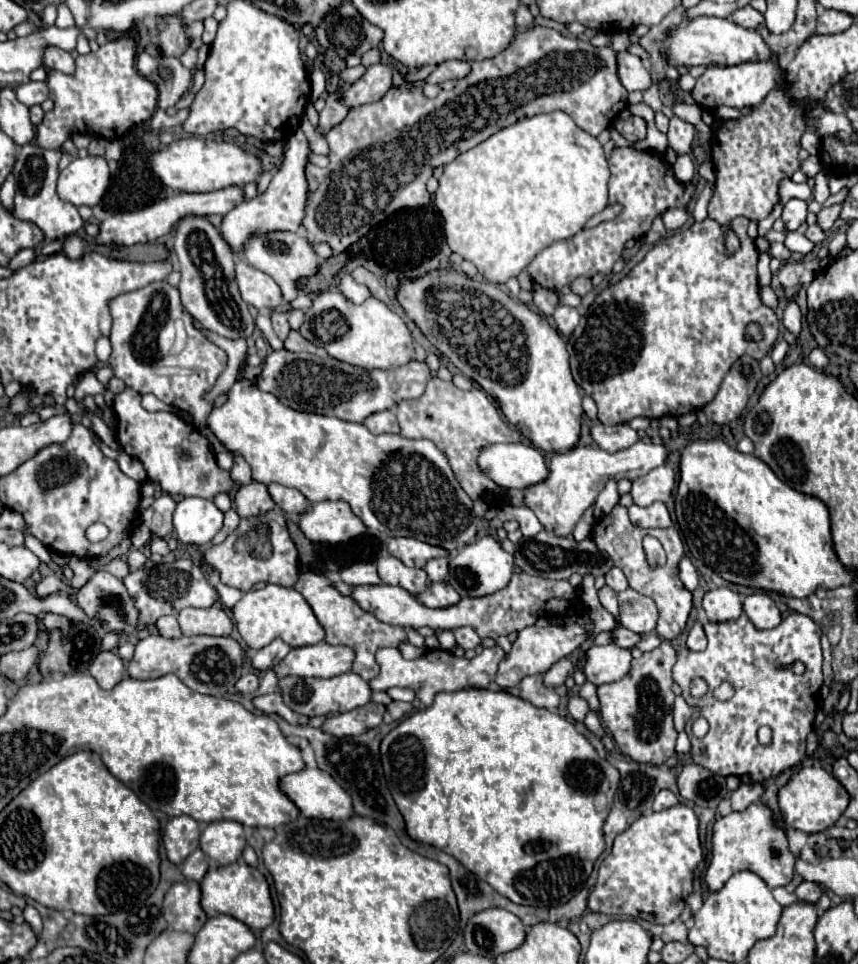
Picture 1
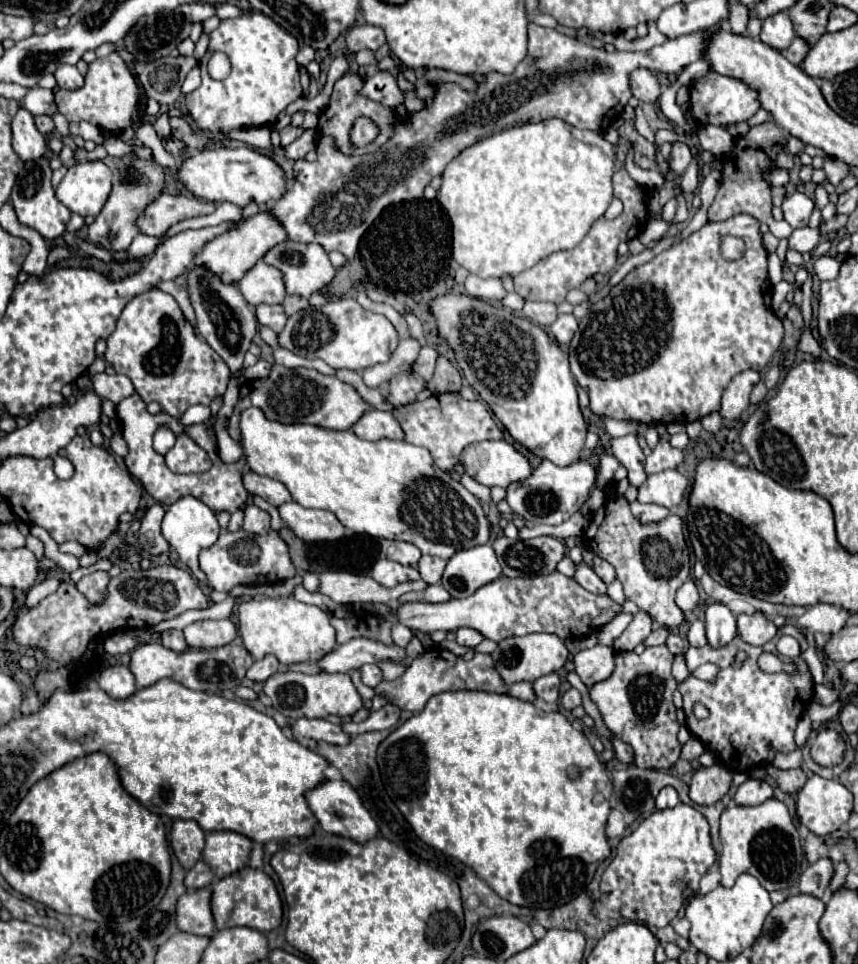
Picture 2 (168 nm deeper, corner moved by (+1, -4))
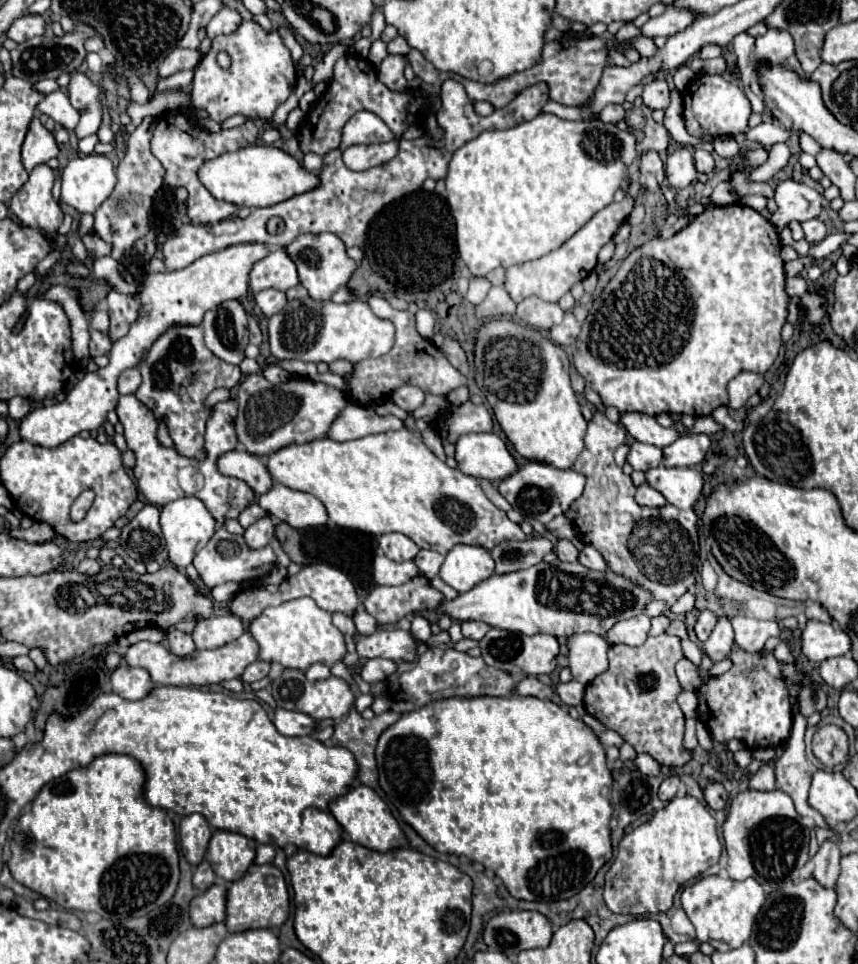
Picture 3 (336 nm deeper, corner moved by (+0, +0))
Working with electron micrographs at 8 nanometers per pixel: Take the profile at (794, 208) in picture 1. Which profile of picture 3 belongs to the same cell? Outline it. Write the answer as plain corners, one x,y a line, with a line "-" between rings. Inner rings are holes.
792,179
782,181
776,187
774,199
778,203
778,211
772,215
770,223
778,231
782,231
792,219
802,223
818,217
822,211
822,195
816,189
804,183
796,183

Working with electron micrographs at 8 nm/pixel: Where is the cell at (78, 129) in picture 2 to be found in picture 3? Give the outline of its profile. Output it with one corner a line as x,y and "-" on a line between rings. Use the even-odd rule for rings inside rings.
60,89
44,95
44,99
38,103
36,109
40,113
50,115
56,123
66,127
68,131
72,131
78,125
78,111
72,107
68,95
64,91
60,91

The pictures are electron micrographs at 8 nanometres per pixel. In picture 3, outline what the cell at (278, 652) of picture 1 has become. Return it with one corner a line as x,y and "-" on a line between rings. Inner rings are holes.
254,661
254,663
248,665
246,671
242,673
242,681
244,681
244,683
258,681
258,679
266,677
268,671
270,671
270,663
266,663
266,661

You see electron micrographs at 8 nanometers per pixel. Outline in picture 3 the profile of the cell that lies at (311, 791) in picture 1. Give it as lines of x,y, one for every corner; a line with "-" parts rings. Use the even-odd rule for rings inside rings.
360,783
352,785
344,795
330,801
328,809
334,815
334,819
340,823
344,833
362,847
368,847
374,851
388,851
392,847
398,847
402,841
406,841
402,835
402,829
398,827
396,819
392,817
388,805
366,785
360,785

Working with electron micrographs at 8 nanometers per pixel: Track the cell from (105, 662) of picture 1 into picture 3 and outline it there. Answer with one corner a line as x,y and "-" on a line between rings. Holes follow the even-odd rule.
122,663
112,671
110,685
112,685
112,693
128,701
138,701
152,689
148,671
140,667
130,667
128,663

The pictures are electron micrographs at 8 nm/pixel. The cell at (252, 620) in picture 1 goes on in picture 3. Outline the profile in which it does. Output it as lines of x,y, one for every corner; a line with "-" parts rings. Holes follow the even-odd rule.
300,597
276,607
266,607
256,619
250,621
248,633
258,643
262,661
278,661
284,667
300,671
306,671
314,663
332,667
346,653
344,635
334,627
332,613
322,611
310,597

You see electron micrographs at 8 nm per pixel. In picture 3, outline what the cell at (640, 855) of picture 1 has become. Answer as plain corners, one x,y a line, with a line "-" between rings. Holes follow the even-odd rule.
690,795
674,797
652,819
622,837
618,855
604,877
604,901
612,913
634,915
635,919
646,913
666,913
678,889
698,879
714,859
718,863
720,853
722,845
710,811

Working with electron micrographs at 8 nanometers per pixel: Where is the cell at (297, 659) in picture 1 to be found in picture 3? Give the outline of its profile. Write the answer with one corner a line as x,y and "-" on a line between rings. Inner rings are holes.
376,629
372,635
360,635
356,651
362,659
384,657
394,663
400,663
400,661
414,661
416,643
408,631

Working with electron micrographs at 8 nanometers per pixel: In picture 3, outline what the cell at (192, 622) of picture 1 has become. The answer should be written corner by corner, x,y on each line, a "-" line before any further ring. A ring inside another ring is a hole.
214,615
210,619
202,619
196,623
192,631
192,639
196,649
218,649
244,633
244,623
232,615

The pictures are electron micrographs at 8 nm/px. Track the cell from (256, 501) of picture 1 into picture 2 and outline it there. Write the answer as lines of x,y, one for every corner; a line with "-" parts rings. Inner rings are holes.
247,505
245,507
245,523
243,529
253,533
253,535
265,535
269,533
269,513
265,513
263,509
259,509
257,505

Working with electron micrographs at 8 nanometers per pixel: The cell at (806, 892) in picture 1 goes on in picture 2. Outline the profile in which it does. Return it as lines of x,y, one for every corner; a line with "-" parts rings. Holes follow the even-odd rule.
823,857
819,861
815,861
813,865
809,865
803,873
801,873
801,879
799,879
799,889
801,893
809,893
813,897
823,897
825,889
829,887
829,881
835,873
835,867
833,867
833,861

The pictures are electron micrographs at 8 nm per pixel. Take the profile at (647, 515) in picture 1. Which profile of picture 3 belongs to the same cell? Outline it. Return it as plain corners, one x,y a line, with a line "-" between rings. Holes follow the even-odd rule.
642,483
636,489
636,503
638,505
646,505
646,507
664,507
666,499
662,493
658,493
656,489
652,489
648,483

